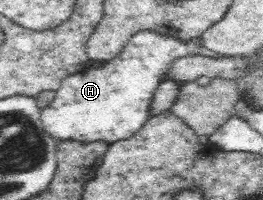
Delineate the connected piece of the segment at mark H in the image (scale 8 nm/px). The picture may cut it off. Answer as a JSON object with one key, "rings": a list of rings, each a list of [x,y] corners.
{"rings":[[[152,28],[138,30],[114,57],[92,61],[94,64],[60,82],[52,102],[41,109],[44,130],[61,141],[97,141],[106,146],[130,139],[149,120],[152,99],[161,83],[168,80],[174,63],[188,56],[190,47],[181,37]]]}

